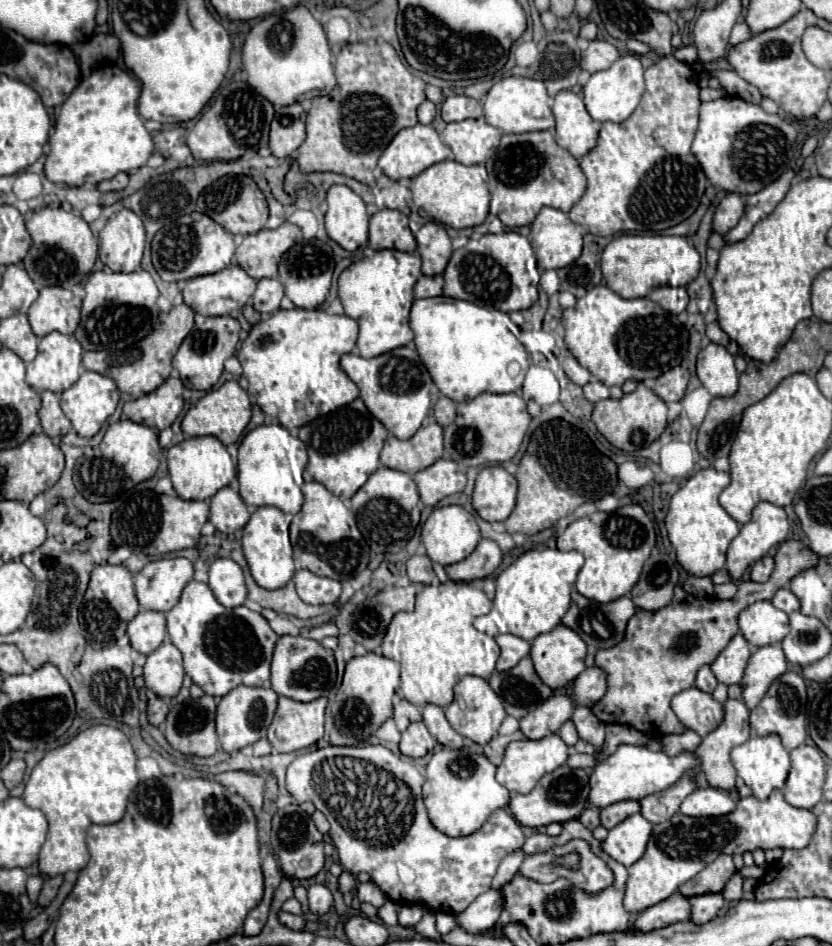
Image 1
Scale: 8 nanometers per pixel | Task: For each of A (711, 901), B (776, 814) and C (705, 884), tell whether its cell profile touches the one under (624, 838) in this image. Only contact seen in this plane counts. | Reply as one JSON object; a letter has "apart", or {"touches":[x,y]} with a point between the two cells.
{"A":"apart","B":{"touches":[644,849]},"C":"apart"}

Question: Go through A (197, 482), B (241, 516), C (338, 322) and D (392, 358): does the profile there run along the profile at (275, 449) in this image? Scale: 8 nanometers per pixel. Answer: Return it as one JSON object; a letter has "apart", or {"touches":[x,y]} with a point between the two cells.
{"A":{"touches":[236,469]},"B":{"touches":[242,499]},"C":{"touches":[283,426]},"D":"apart"}

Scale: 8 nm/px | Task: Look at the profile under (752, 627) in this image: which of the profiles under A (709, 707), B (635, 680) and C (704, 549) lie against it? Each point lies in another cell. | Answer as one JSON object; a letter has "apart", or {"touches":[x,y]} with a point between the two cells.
{"A":"apart","B":{"touches":[746,607]},"C":"apart"}

